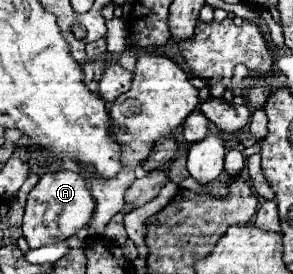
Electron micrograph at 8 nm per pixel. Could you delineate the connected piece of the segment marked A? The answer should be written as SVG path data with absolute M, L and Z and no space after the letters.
M58 170L42 174L40 182L32 188L24 212L24 238L30 248L40 248L70 238L74 232L84 228L94 212L94 198L84 182L84 176L72 170Z

